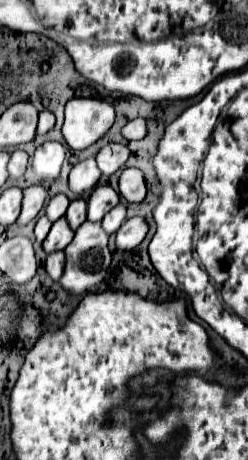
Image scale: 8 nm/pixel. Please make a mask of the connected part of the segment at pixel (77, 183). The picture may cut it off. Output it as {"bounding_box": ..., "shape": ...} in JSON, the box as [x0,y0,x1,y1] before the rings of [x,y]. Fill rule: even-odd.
{"bounding_box":[68,158,100,196],"shape":[[[88,158],[88,160],[82,160],[78,162],[72,172],[70,172],[70,180],[68,180],[68,186],[74,194],[82,196],[82,194],[90,194],[96,184],[100,180],[100,170],[96,166],[96,160],[94,158]]]}

